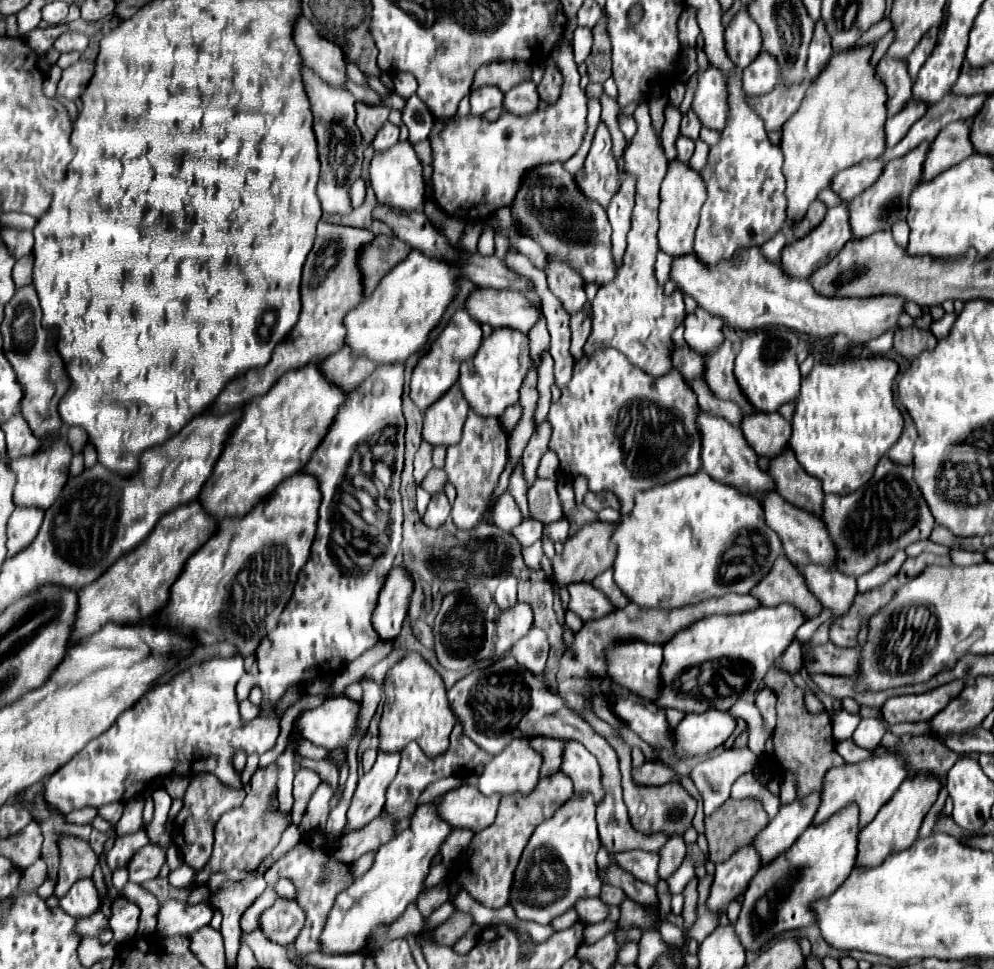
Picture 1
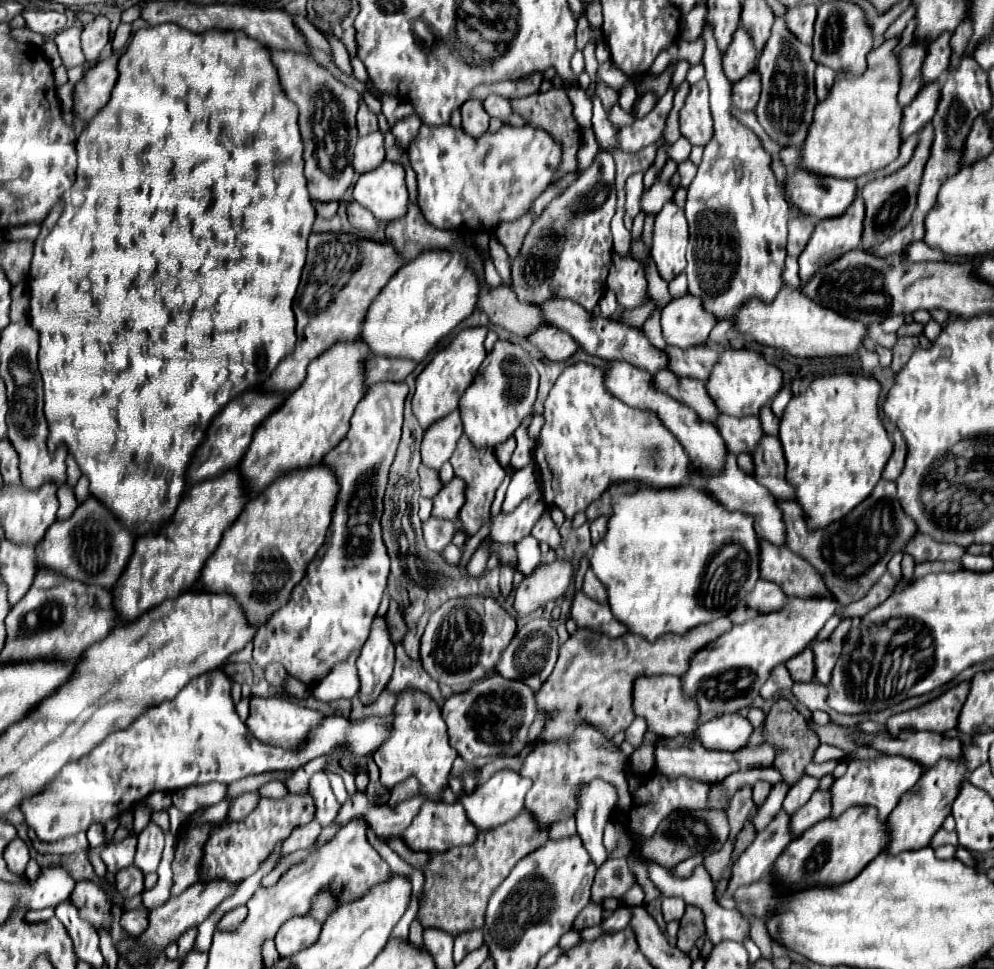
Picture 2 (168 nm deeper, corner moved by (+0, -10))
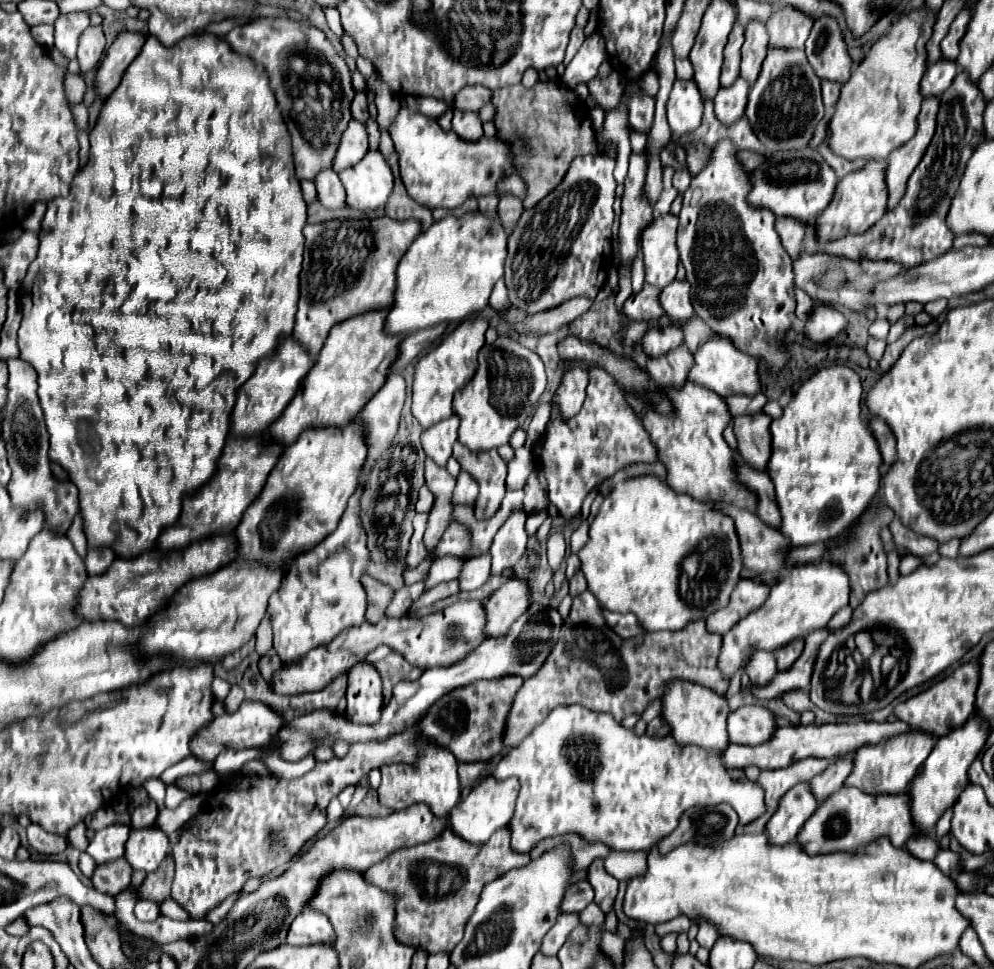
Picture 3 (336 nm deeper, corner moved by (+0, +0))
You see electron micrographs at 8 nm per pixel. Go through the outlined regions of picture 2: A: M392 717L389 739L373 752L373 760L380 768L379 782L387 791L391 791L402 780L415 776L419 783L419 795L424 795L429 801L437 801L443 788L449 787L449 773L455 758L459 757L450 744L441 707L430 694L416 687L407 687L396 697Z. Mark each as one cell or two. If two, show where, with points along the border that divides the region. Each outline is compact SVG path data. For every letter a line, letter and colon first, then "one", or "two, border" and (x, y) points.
A: one

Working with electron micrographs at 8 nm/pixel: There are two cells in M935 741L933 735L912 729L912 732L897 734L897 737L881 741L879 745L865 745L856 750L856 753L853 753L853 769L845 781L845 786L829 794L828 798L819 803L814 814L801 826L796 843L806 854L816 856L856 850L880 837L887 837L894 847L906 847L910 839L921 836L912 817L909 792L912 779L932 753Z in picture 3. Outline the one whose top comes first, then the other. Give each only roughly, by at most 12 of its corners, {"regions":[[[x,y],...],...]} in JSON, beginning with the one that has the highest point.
{"regions":[[[927,732],[856,750],[845,786],[910,792],[934,749]],[[842,786],[796,843],[810,856],[921,836],[909,792]]]}

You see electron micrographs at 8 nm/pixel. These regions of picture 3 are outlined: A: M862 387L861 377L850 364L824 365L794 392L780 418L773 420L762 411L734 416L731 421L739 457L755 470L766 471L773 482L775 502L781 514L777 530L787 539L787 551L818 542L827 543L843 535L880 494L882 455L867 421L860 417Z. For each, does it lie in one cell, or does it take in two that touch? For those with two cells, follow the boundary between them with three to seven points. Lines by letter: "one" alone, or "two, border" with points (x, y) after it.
A: two, border (772, 419), (768, 429), (771, 447), (765, 470)

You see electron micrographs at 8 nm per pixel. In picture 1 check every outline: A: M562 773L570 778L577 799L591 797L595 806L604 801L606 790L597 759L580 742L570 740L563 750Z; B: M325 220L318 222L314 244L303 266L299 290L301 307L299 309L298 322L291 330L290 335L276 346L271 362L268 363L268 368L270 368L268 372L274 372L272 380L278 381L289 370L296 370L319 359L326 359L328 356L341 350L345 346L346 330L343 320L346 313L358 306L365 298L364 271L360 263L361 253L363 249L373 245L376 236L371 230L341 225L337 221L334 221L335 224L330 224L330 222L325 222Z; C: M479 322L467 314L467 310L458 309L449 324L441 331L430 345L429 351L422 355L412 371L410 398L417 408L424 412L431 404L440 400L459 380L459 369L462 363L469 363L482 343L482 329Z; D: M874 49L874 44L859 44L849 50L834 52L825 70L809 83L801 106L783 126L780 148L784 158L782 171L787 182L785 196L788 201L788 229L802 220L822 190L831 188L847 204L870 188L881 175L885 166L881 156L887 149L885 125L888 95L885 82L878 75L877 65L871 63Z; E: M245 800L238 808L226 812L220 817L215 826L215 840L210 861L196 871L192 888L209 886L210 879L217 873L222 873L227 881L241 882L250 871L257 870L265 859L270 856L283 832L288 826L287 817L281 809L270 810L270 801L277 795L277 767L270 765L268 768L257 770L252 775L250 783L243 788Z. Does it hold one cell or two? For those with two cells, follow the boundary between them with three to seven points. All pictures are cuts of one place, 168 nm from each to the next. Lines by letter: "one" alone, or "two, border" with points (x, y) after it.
A: one
B: one
C: one
D: two, border (880, 159), (866, 159), (840, 170), (830, 180), (830, 187)
E: one

